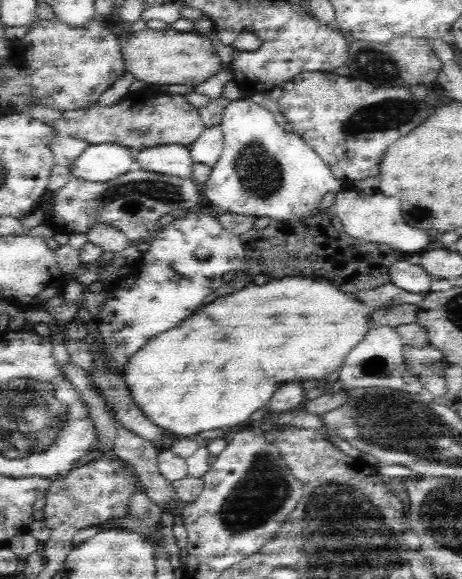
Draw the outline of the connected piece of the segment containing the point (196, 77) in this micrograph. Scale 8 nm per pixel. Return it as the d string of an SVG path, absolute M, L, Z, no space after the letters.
M147 27L134 36L130 36L127 31L121 33L120 43L125 69L134 74L135 78L143 80L146 86L182 84L194 89L226 68L216 51L214 41L204 33L180 32L167 27L163 30L153 30Z

